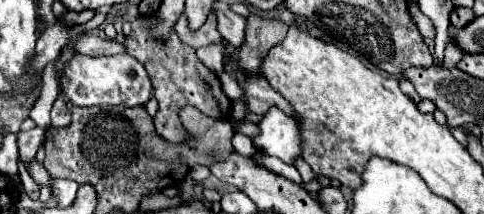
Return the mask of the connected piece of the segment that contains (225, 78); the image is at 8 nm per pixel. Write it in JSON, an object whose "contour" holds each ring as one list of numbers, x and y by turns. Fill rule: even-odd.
{"contour":[[223,72,223,74,221,74,221,84,223,84,223,90,227,92,227,96,229,96,231,100,241,100,241,98,245,98,243,86,241,86,231,74]]}

